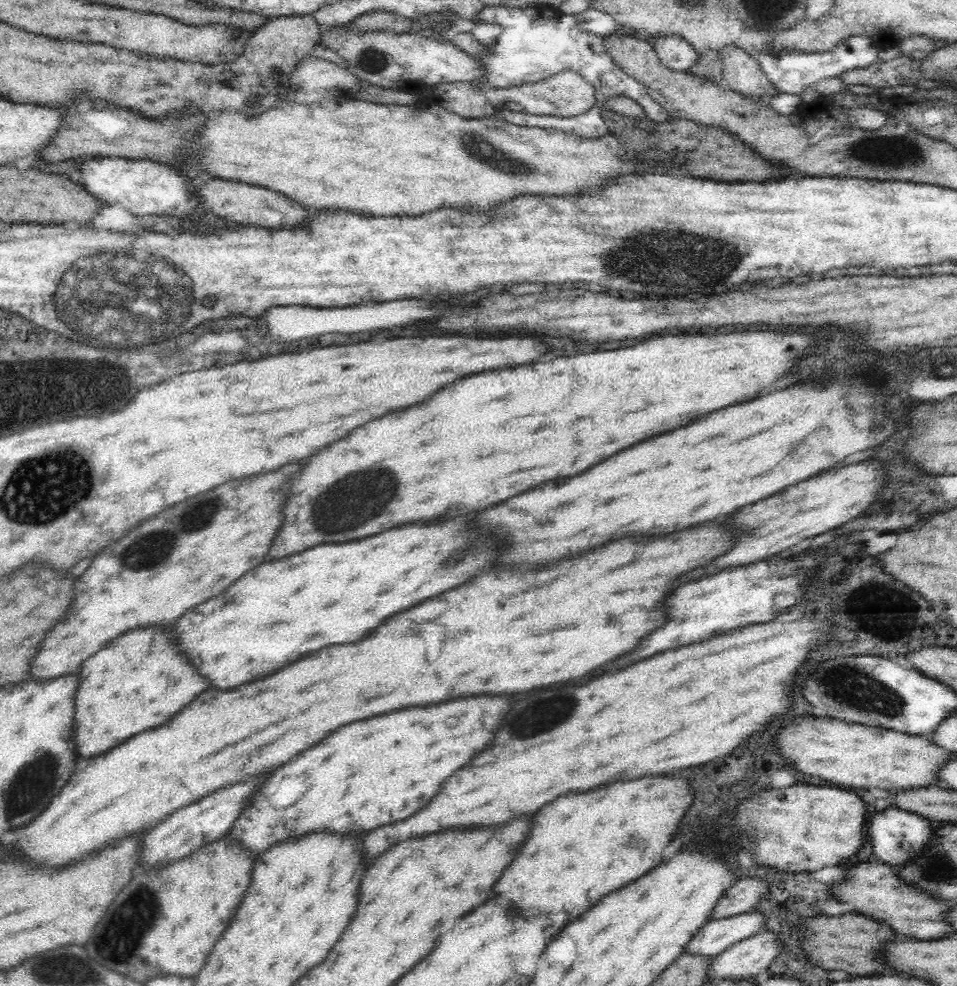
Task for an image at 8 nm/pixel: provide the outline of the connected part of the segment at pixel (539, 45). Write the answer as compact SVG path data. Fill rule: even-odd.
M485 6L470 21L473 23L492 23L502 27L501 35L493 52L479 59L487 75L483 81L475 82L478 89L492 86L509 89L527 84L539 83L564 71L572 71L583 76L595 88L594 106L585 113L560 117L554 115L526 114L510 110L496 111L493 117L518 126L557 128L566 134L580 138L600 138L608 131L603 119L603 112L609 110L605 102L612 97L628 97L642 107L642 116L654 122L670 121L672 117L650 95L646 85L626 74L605 48L605 39L582 30L572 15L565 15L550 6L506 8L503 6Z

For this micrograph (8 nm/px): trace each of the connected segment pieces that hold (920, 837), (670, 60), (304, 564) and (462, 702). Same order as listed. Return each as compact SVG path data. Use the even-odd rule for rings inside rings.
M891 806L867 816L863 838L870 842L873 858L892 864L892 866L898 866L898 864L908 862L914 854L922 852L922 848L930 844L932 825L929 819L923 819L910 811Z
M677 36L647 37L664 66L676 72L685 72L698 60L698 53L684 39Z
M462 518L462 522L448 520L442 524L402 526L358 542L316 546L246 572L222 594L186 610L178 622L172 623L172 634L178 650L182 650L188 662L194 664L212 686L228 690L274 674L324 646L350 644L366 638L370 630L380 626L392 614L404 612L426 598L456 588L458 582L464 584L470 580L476 570L498 556L498 548L500 544L490 536L484 538L468 532L466 518Z
M474 696L474 698L450 700L446 704L428 706L428 708L408 708L392 712L388 716L342 726L318 746L294 756L288 764L270 774L258 786L258 796L266 800L256 800L254 792L254 798L244 810L244 814L240 814L232 822L232 826L228 828L223 838L228 837L230 841L240 842L256 858L266 848L276 846L278 842L284 842L290 836L298 838L302 834L312 834L322 830L330 830L334 834L340 832L348 834L354 830L356 832L372 830L384 824L404 820L414 812L418 812L420 808L424 808L434 798L444 780L452 776L452 772L470 762L472 756L482 752L488 746L488 742L494 740L494 732L498 730L508 708L510 704L508 698L504 696L502 698ZM304 790L306 794L312 794L314 798L322 800L304 800Z

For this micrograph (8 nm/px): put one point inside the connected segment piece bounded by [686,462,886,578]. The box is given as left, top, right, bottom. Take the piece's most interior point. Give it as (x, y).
(766, 527)

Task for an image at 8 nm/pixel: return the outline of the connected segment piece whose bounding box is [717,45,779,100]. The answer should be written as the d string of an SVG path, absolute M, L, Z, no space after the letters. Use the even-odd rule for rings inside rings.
M734 45L725 46L717 54L724 58L721 82L727 88L744 96L766 100L779 94L760 68L755 56L746 54Z

